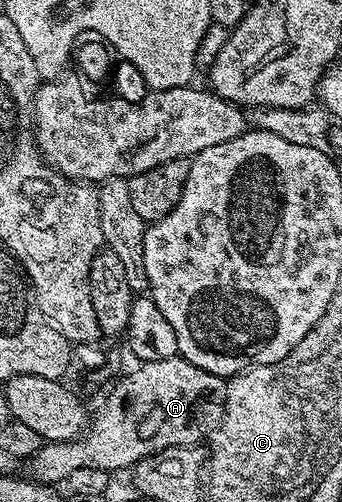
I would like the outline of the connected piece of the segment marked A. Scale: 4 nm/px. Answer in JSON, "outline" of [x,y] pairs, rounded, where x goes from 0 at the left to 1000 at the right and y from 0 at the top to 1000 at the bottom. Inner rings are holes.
{"outline":[[[526,707],[465,719],[421,719],[401,731],[406,735],[386,737],[380,745],[371,741],[354,755],[330,761],[333,777],[301,795],[287,825],[278,831],[272,825],[237,871],[216,878],[132,880],[117,898],[105,898],[105,906],[82,914],[82,942],[96,956],[123,958],[132,966],[193,962],[202,960],[211,938],[234,938],[234,930],[281,930],[307,942],[336,942],[345,934],[380,934],[409,914],[442,910],[447,902],[482,894],[529,886],[576,888],[579,876],[605,869],[608,857],[640,829],[649,801],[661,795],[661,759],[652,753],[550,723]]]}

